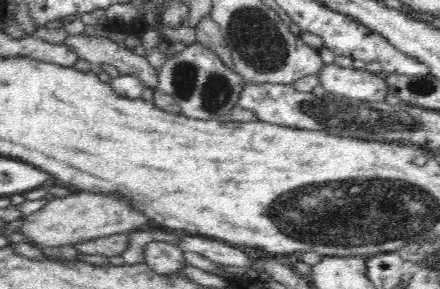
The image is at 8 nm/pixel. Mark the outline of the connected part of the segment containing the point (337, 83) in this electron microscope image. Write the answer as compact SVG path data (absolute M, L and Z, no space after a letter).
M325 64L318 71L320 84L328 93L367 102L383 102L388 94L386 80L364 68Z

